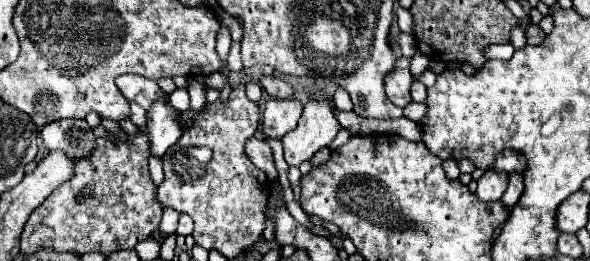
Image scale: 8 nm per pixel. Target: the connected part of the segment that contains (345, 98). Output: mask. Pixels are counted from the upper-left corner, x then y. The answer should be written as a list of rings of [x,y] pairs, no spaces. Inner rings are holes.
[[[337,89],[335,95],[333,95],[333,101],[335,101],[337,109],[341,109],[341,111],[353,111],[353,103],[351,103],[349,93],[345,89]]]

